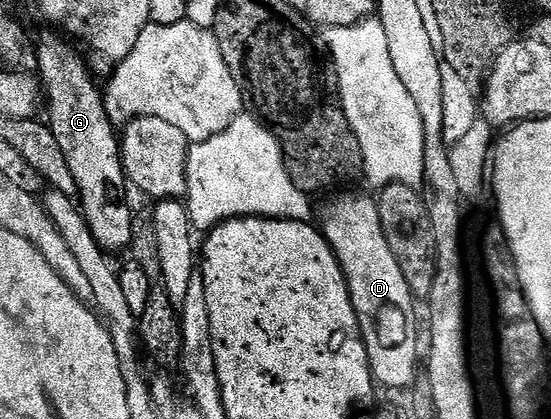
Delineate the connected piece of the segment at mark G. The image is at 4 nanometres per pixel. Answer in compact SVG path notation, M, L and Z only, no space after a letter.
M44 36L36 52L36 64L40 67L38 79L46 97L46 108L48 104L46 123L52 129L54 138L58 138L62 154L66 154L66 166L70 166L70 174L76 183L78 207L84 213L90 234L98 246L109 253L119 248L127 249L132 242L134 211L124 201L123 185L126 179L121 160L121 141L117 129L108 118L101 89L96 89L97 81L85 57L79 56L67 44L69 41L64 40Z

